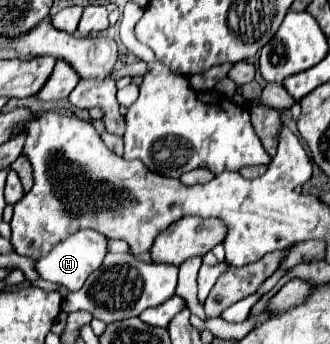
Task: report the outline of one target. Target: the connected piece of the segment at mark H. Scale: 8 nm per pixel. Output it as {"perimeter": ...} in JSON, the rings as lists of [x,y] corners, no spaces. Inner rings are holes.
{"perimeter":[[[82,229],[74,235],[70,235],[66,241],[60,241],[46,257],[38,259],[36,269],[40,273],[42,279],[56,283],[56,285],[64,285],[68,291],[78,291],[84,281],[88,279],[88,275],[98,269],[104,261],[104,257],[108,255],[108,237],[102,233],[96,233],[92,229]]]}

